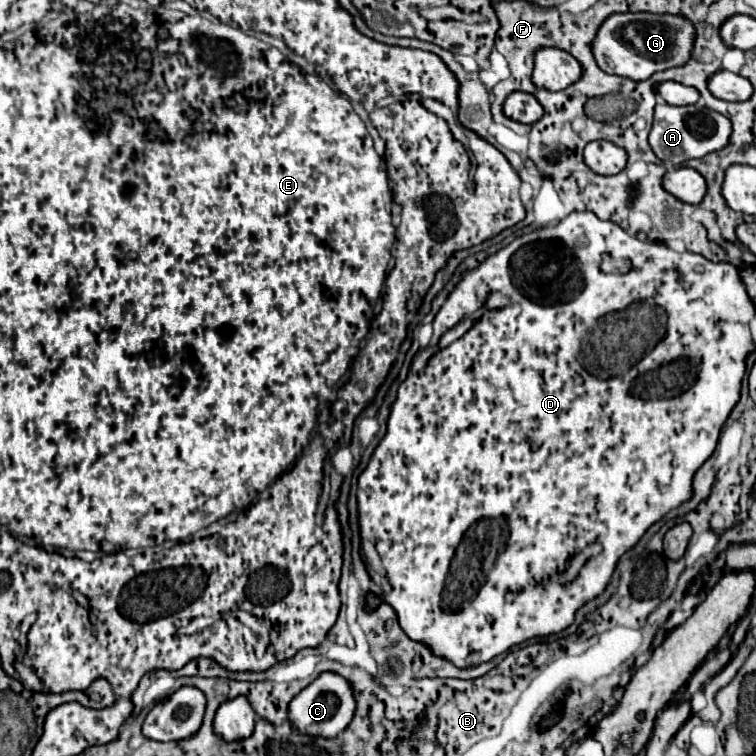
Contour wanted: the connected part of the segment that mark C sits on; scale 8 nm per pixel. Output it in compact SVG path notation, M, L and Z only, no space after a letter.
M324 671L320 673L308 687L304 687L290 703L288 715L290 723L296 731L302 731L304 735L318 735L318 737L336 737L340 735L352 721L356 711L356 699L354 691L348 679L344 679L338 673Z

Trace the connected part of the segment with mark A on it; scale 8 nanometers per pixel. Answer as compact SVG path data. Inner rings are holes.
M658 103L654 109L650 147L660 161L670 161L674 165L680 165L688 159L698 159L726 147L730 131L732 131L730 121L708 107L700 107L698 111L696 105L678 107L678 105L668 105L668 103Z

